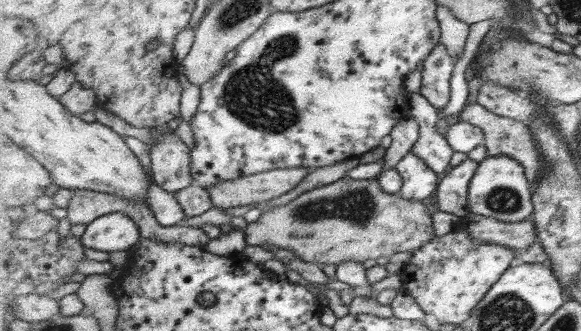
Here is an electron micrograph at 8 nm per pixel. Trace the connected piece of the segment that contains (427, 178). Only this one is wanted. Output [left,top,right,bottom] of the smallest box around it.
[396,151,440,201]

